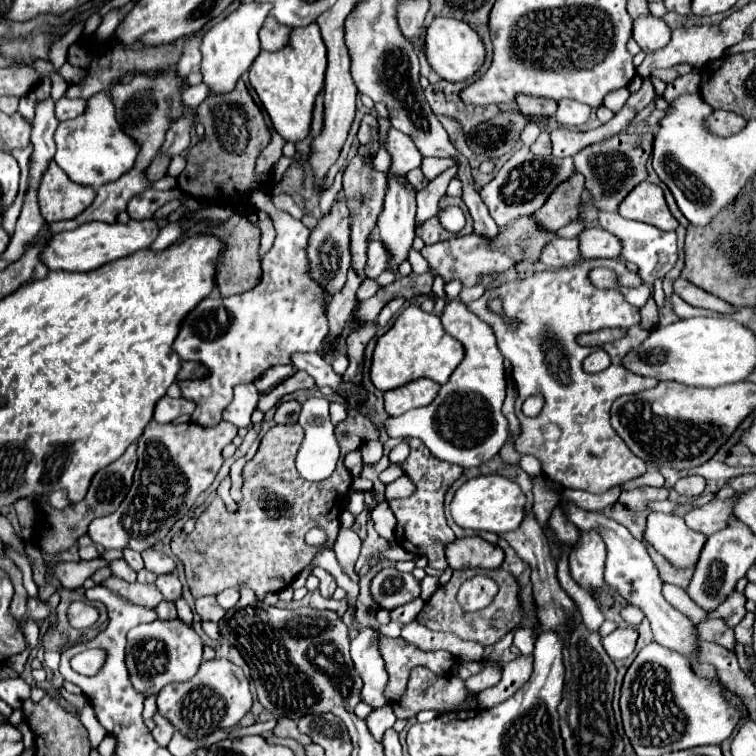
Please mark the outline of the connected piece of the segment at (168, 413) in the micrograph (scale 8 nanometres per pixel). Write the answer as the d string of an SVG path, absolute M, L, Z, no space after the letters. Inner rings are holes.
M162 397L162 399L156 403L156 409L154 409L154 421L156 421L156 423L172 423L172 421L176 421L180 415L192 415L195 407L196 404L192 401L188 401L188 399Z

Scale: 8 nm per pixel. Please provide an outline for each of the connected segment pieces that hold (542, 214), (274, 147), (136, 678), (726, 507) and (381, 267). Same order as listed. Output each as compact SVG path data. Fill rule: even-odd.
M576 173L568 183L556 187L554 195L550 195L548 203L536 211L536 219L548 227L548 231L558 231L580 219L580 203L584 191L584 177Z
M270 129L270 131L272 131L272 143L266 149L262 149L262 153L256 159L256 173L258 175L268 175L272 171L272 167L276 165L276 161L282 157L284 141L280 139L280 135L274 129Z
M156 619L148 625L134 627L128 633L128 647L126 647L126 667L130 683L138 693L150 697L158 695L162 687L166 687L168 683L190 681L202 663L202 651L204 641L200 639L200 635L188 625L184 625L180 619L174 621Z
M738 493L732 495L730 499L712 499L710 503L696 507L690 513L686 513L684 521L690 529L700 531L706 537L710 537L728 525L728 519L730 519L738 499L740 499Z
M372 237L370 245L368 245L366 275L368 277L378 277L380 273L384 273L388 269L388 263L390 263L388 247L384 243L380 243L380 237Z

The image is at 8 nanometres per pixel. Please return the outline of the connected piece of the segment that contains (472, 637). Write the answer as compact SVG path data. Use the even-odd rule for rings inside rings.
M464 569L464 571L454 571L452 579L446 583L446 585L440 585L438 591L426 601L424 609L420 611L418 619L422 625L426 625L428 629L434 629L434 631L448 631L448 633L454 633L462 639L468 639L468 641L476 641L480 643L482 647L488 647L488 645L494 645L498 643L498 639L502 639L506 633L514 631L516 627L520 627L520 621L522 621L522 603L520 603L520 583L518 579L510 573L510 571L504 571L504 569ZM474 575L486 575L486 577L492 577L500 591L496 595L496 599L490 603L490 607L482 609L482 611L476 611L476 613L466 613L460 603L456 601L456 593L460 589L460 583L464 583L466 579L472 579Z

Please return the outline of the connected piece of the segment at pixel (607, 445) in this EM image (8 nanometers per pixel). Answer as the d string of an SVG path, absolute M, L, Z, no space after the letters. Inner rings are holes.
M584 259L572 267L534 273L528 279L486 289L486 293L478 301L468 303L468 307L492 327L500 353L512 363L512 377L518 389L516 417L520 421L520 435L514 445L516 451L540 459L542 473L562 487L600 495L646 473L646 463L632 455L612 429L610 407L618 397L652 389L658 381L632 375L622 365L622 357L632 347L640 345L650 331L640 329L638 309L624 301L622 291L594 287L588 279L594 267L614 271L620 287L638 287L642 283L640 275L618 259ZM492 299L502 301L502 311L506 317L518 319L518 327L506 327L502 317L488 309ZM604 327L624 327L628 333L602 347L580 347L576 343L580 333ZM596 349L604 349L612 357L612 365L602 373L584 373L582 361ZM532 395L542 395L544 407L536 417L526 417L522 413L522 403Z

